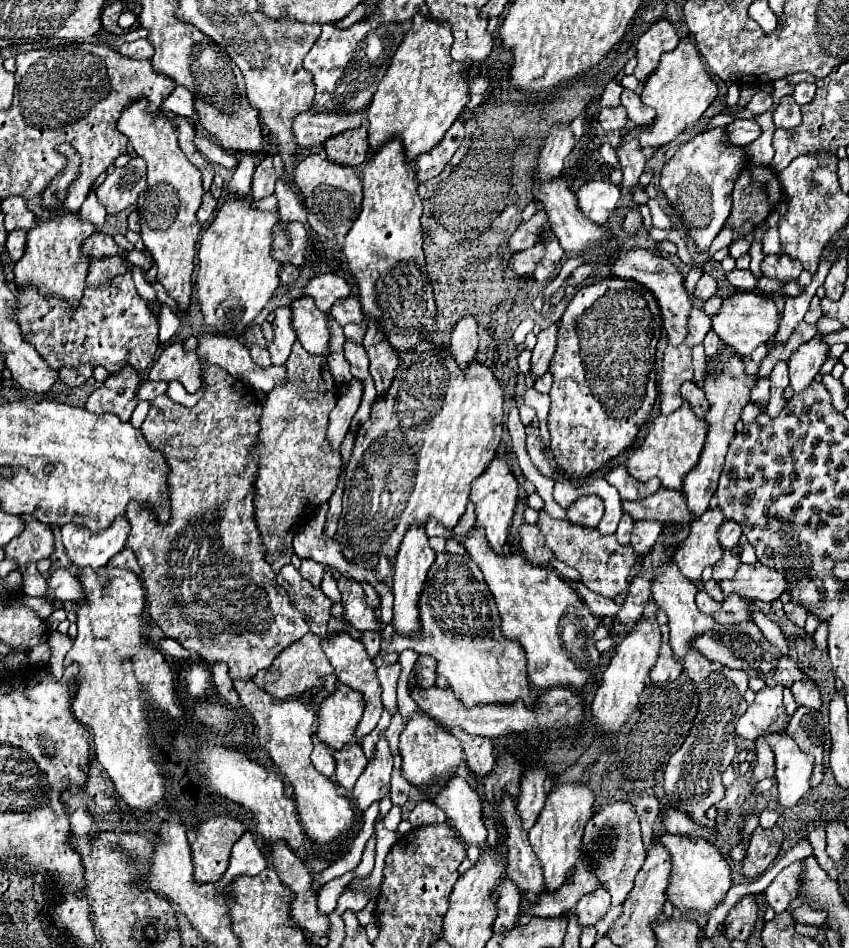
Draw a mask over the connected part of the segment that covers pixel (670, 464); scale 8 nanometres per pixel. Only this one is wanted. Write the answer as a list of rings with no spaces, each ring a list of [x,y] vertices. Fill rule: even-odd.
[[[683,402],[683,406],[671,414],[657,416],[643,442],[637,444],[633,454],[629,456],[627,472],[641,482],[647,482],[649,478],[659,478],[665,488],[681,490],[681,480],[693,470],[693,466],[697,466],[707,428],[709,424],[695,416],[693,408],[689,408],[689,402]]]

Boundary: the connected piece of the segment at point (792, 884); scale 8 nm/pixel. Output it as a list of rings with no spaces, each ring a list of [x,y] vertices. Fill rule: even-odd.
[[[795,862],[787,866],[783,872],[779,872],[777,878],[767,886],[765,898],[769,906],[775,908],[777,914],[787,910],[789,902],[795,900],[799,892],[799,878],[801,878],[801,862]]]

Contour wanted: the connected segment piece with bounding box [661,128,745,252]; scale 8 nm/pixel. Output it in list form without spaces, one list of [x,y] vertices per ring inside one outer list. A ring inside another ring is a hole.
[[[721,128],[697,134],[665,164],[661,172],[661,192],[667,196],[671,206],[679,208],[679,218],[685,220],[683,228],[695,240],[697,252],[709,250],[713,238],[721,232],[731,214],[731,190],[743,166],[743,148],[725,146]]]

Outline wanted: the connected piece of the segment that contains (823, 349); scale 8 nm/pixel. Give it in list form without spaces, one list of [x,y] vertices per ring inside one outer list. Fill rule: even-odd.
[[[811,338],[809,342],[801,344],[789,358],[789,378],[791,378],[791,388],[793,394],[801,392],[807,388],[813,378],[817,376],[821,364],[827,358],[829,346],[825,346],[819,338]]]

